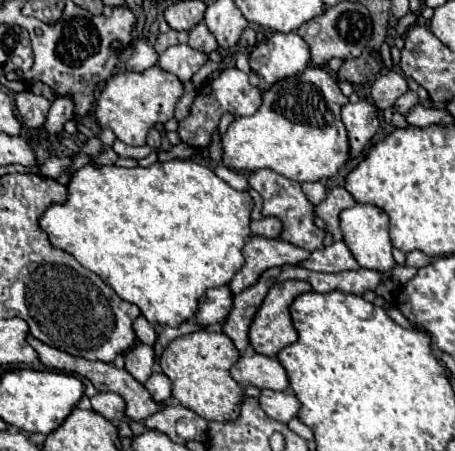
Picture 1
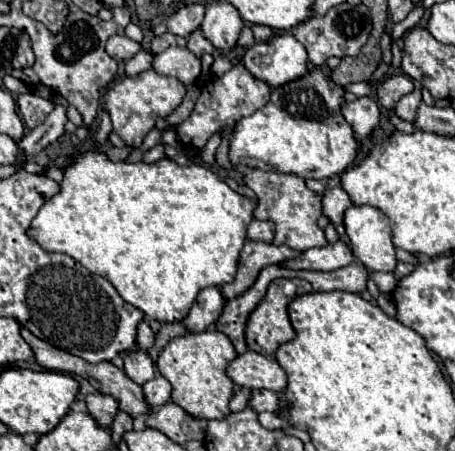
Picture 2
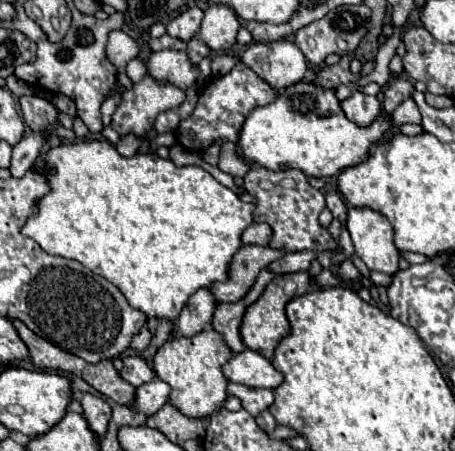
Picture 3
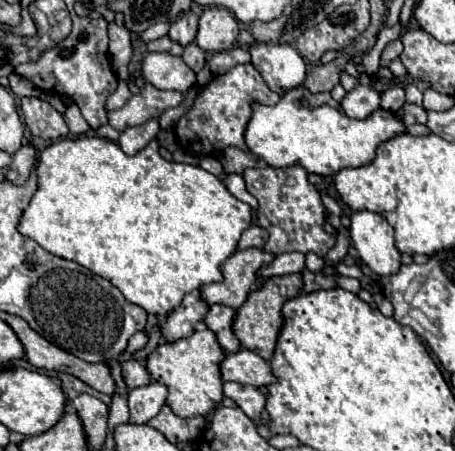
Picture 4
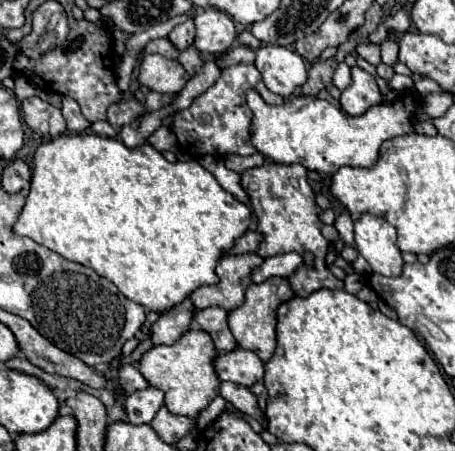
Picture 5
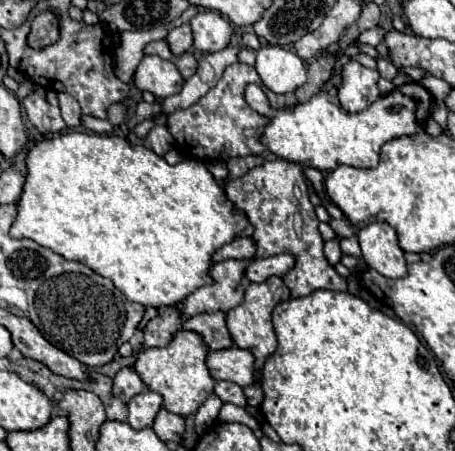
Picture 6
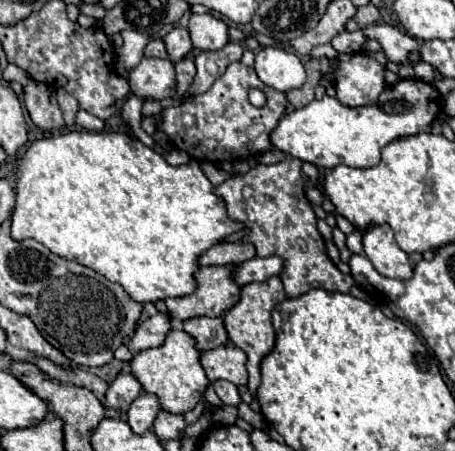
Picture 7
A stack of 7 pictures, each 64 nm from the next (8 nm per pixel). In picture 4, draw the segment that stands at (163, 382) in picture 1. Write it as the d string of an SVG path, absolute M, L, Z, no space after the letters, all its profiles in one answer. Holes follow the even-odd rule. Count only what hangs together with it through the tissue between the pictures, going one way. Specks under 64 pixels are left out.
M150 382L148 386L130 390L130 396L128 396L130 420L134 424L150 422L160 412L160 408L166 404L166 394L168 390L158 382Z

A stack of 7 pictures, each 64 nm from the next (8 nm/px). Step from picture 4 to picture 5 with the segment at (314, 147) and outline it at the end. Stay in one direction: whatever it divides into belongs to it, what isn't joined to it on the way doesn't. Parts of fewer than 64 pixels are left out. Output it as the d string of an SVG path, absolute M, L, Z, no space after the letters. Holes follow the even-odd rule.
M256 90L246 92L248 106L254 114L252 120L252 144L258 152L266 154L274 162L282 164L302 164L308 170L322 174L334 174L342 166L374 166L378 160L378 150L384 140L394 136L412 134L416 112L420 100L416 92L404 92L392 102L380 102L368 108L368 114L350 116L336 102L326 98L304 100L304 96L294 96L282 106L270 106Z

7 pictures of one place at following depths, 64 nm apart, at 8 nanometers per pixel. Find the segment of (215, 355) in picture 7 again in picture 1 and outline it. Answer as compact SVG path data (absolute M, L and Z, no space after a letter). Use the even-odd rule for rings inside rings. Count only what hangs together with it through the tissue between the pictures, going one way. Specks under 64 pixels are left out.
M252 354L252 356L240 356L238 362L230 368L230 376L240 386L256 386L260 390L286 390L288 388L288 376L282 364L276 358Z

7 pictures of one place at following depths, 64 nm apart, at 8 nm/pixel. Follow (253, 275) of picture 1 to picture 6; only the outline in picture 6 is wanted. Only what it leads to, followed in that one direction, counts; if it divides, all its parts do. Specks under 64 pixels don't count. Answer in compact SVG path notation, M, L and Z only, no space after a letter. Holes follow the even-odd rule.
M224 260L210 266L208 274L214 280L208 286L198 288L180 302L180 314L184 320L204 312L228 312L244 298L244 268L248 260Z

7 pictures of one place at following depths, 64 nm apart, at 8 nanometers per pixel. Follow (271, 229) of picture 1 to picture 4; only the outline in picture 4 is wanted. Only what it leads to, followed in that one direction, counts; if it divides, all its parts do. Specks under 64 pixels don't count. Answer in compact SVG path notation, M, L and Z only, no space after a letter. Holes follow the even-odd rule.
M250 226L248 230L244 230L238 250L246 250L246 248L262 248L264 242L268 240L268 232L260 226Z

